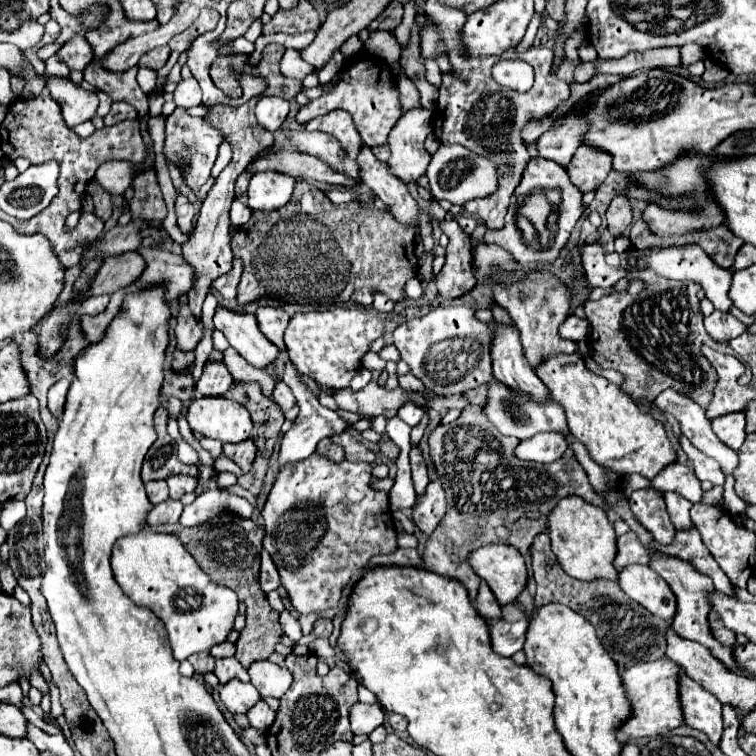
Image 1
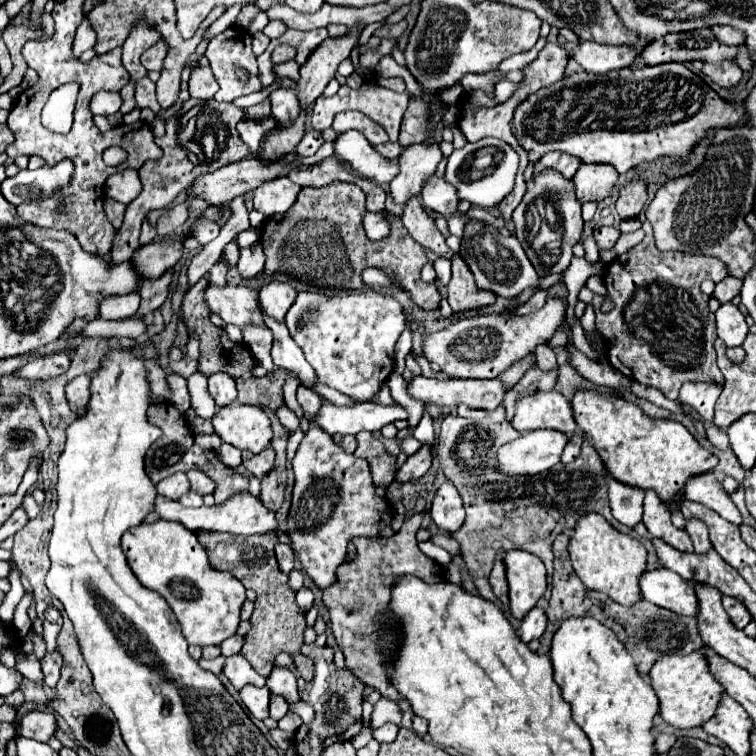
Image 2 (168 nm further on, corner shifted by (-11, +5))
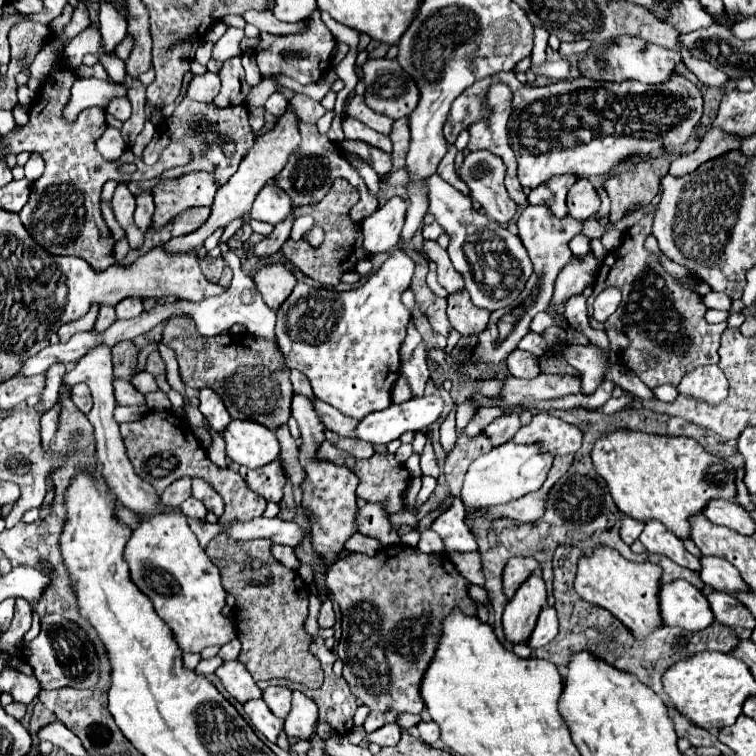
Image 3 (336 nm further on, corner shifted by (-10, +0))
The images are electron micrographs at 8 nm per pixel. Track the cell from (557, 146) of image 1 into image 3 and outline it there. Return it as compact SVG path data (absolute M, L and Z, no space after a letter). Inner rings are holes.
M552 177L546 181L546 185L540 185L538 189L532 189L528 195L528 201L532 205L544 205L548 207L558 219L566 217L566 195L568 189L576 183L576 177Z

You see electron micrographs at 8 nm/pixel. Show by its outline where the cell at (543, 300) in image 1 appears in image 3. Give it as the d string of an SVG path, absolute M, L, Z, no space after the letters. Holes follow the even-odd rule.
M510 411L498 419L494 419L486 429L484 435L490 439L492 447L498 447L514 437L514 433L520 429L520 413Z

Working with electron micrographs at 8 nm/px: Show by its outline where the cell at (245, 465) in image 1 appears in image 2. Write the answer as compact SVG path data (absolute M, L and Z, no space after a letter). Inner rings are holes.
M265 448L259 454L253 454L253 452L243 450L243 466L251 474L255 474L257 478L261 478L263 474L267 474L273 468L273 460L275 460L275 452L271 448Z

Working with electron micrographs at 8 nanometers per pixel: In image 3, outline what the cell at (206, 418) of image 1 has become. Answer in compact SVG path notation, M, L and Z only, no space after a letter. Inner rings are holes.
M232 421L222 437L226 441L226 455L248 469L264 467L280 455L276 435L262 425L254 425L254 421Z

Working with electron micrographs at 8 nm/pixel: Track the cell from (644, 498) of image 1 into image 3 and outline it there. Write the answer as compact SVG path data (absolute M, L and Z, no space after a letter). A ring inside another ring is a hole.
M648 521L646 523L646 527L644 527L642 535L640 535L640 541L646 547L646 551L664 555L664 557L672 559L680 567L700 571L700 559L690 555L684 549L684 543L678 541L678 537L674 537L664 525L658 525L658 521Z

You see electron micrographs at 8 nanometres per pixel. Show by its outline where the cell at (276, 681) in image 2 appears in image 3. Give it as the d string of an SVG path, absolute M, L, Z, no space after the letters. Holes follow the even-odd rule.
M294 691L292 693L292 711L286 717L284 731L288 737L298 737L304 741L310 741L316 733L316 721L318 721L318 707L312 699L308 699L304 693Z

